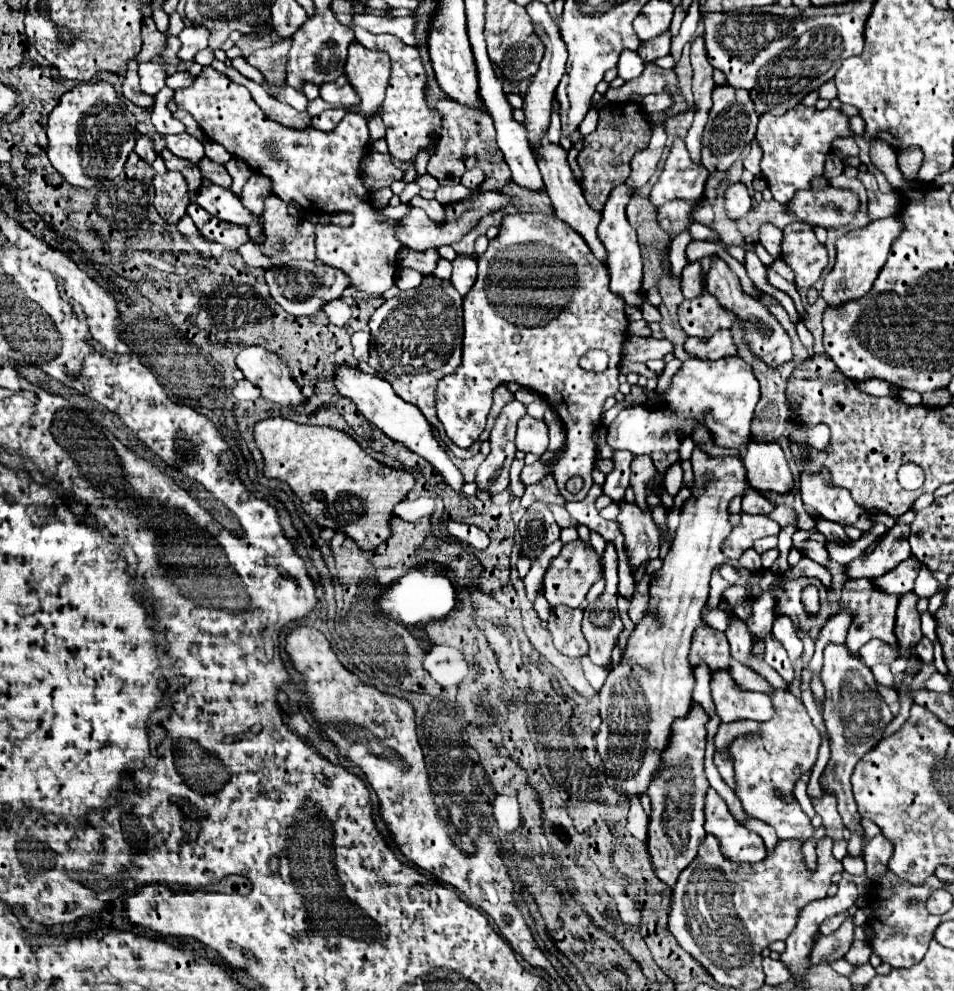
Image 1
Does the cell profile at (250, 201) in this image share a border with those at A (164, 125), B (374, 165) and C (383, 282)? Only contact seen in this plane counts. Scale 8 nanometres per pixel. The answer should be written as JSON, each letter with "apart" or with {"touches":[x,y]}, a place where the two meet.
{"A":"apart","B":"apart","C":{"touches":[268,177]}}

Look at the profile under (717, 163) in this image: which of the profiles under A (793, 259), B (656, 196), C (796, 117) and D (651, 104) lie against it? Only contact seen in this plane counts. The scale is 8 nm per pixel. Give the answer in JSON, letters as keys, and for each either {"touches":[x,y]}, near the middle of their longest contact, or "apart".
{"A":"apart","B":{"touches":[705,167]},"C":{"touches":[756,127]},"D":"apart"}

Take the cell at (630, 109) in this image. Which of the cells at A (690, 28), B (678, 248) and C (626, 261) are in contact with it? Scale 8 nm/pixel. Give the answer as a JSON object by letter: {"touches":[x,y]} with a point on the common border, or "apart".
{"A":"apart","B":"apart","C":{"touches":[609,195]}}

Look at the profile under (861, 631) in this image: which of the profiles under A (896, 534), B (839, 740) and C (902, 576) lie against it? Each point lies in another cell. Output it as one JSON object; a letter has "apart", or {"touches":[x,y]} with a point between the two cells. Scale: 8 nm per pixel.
{"A":{"touches":[861,577]},"B":{"touches":[849,649]},"C":{"touches":[882,589]}}

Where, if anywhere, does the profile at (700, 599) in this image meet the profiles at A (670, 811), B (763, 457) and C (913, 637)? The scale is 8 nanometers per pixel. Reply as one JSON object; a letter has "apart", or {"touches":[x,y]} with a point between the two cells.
{"A":{"touches":[667,743]},"B":{"touches":[745,473]},"C":"apart"}

